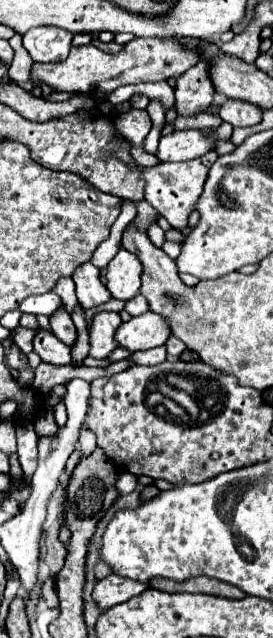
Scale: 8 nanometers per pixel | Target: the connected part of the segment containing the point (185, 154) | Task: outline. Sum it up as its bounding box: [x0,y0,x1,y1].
[158,130,214,162]

